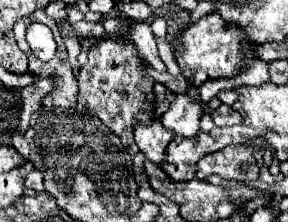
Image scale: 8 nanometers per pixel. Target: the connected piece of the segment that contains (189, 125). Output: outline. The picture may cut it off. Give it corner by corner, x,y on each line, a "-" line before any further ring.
191,88
189,94
179,94
177,100
171,102
169,110
161,116
161,124
167,130
173,130
177,136
191,138
199,132
199,118
203,108
199,106
197,90

